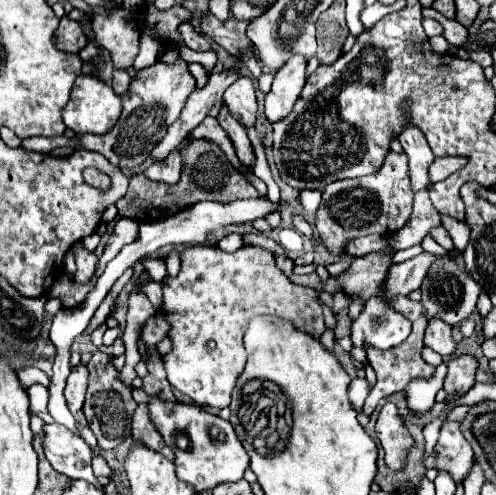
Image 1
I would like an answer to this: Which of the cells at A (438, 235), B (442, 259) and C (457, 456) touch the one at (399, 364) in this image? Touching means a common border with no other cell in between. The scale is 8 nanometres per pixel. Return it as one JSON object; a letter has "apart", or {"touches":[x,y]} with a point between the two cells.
{"A":"apart","B":{"touches":[423,311]},"C":"apart"}

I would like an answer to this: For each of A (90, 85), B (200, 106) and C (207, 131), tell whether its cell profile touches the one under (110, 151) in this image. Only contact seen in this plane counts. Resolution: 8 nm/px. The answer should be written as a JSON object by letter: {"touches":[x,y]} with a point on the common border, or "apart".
{"A":{"touches":[111,127]},"B":{"touches":[173,121]},"C":"apart"}

